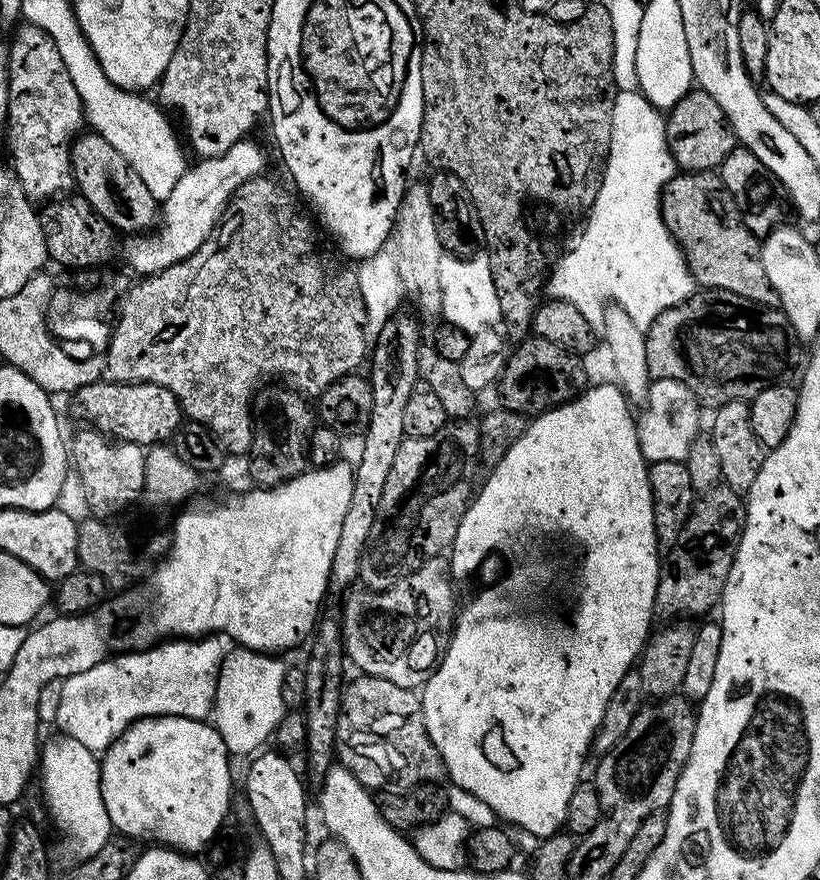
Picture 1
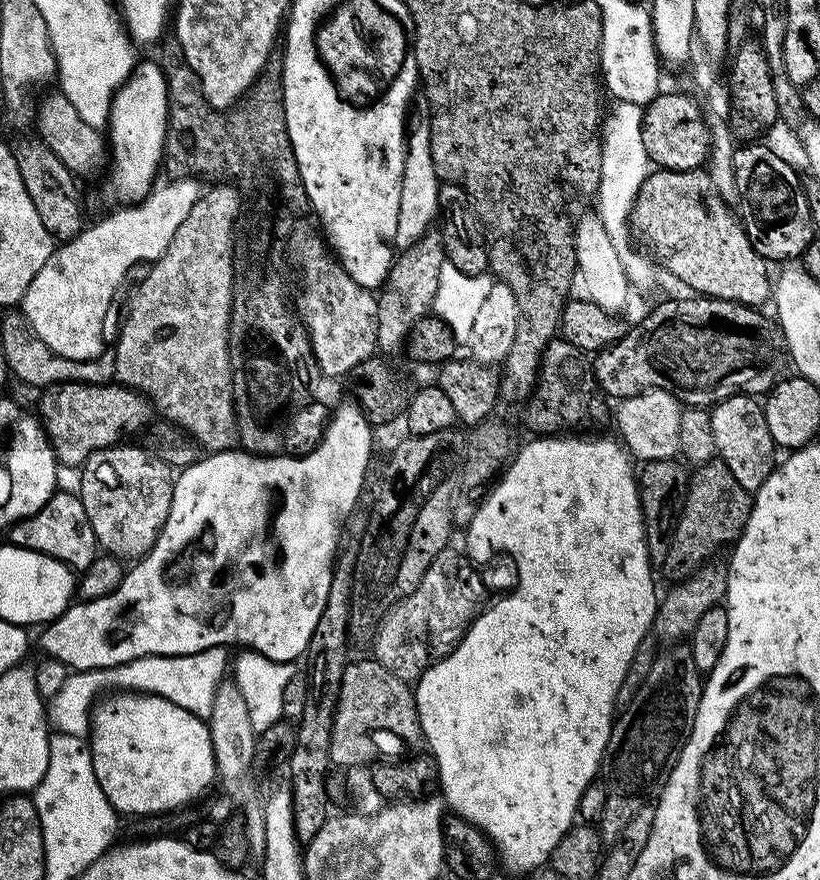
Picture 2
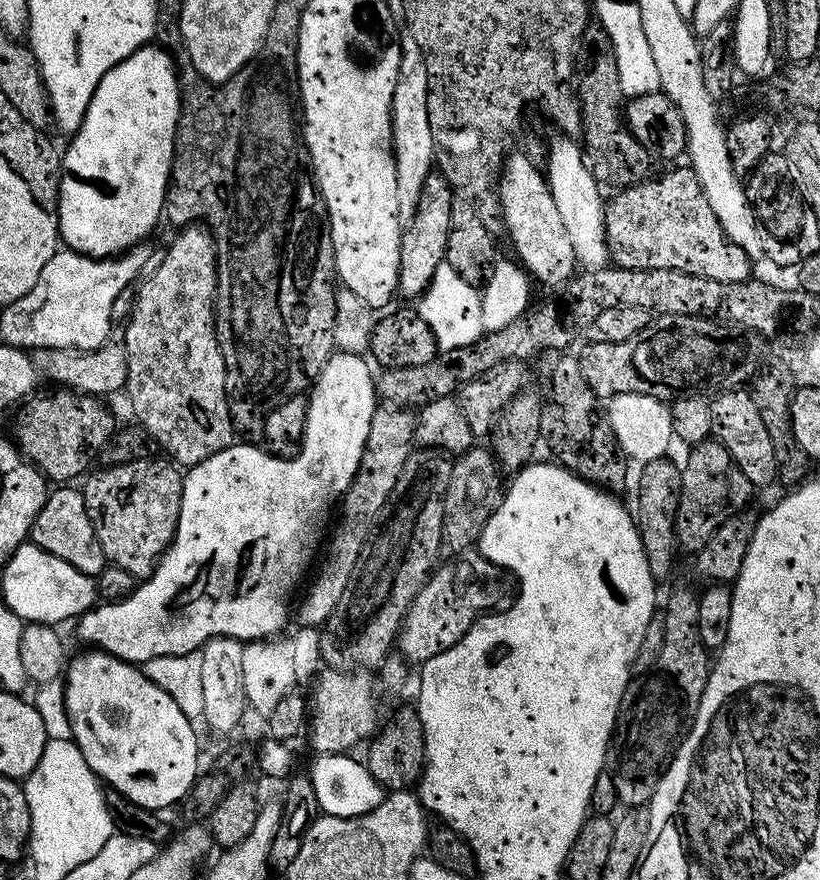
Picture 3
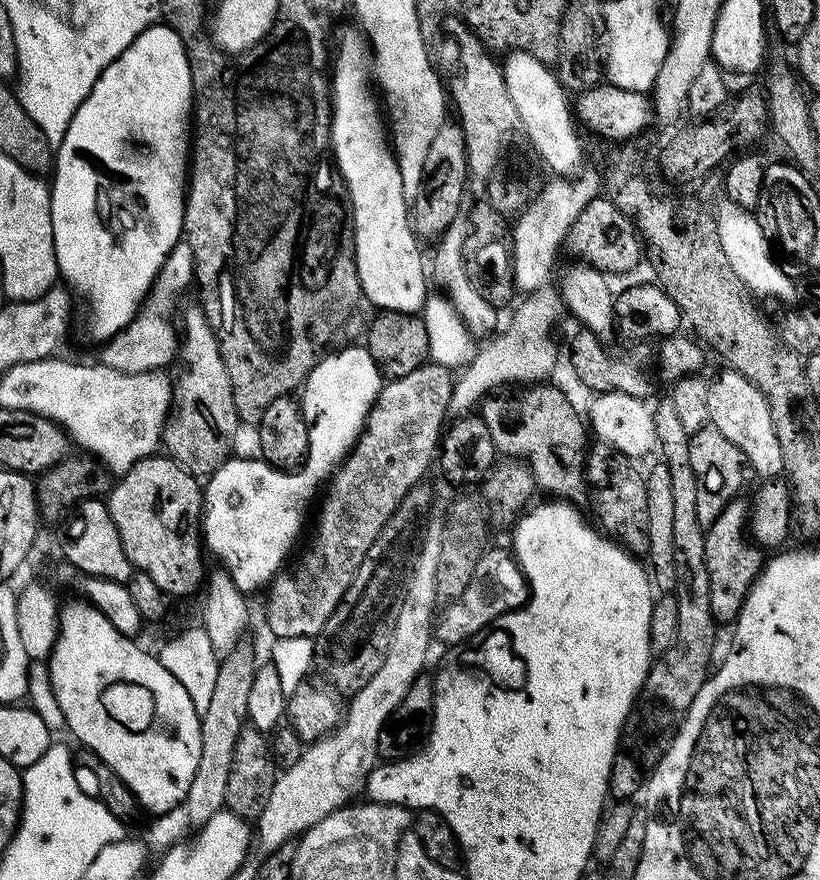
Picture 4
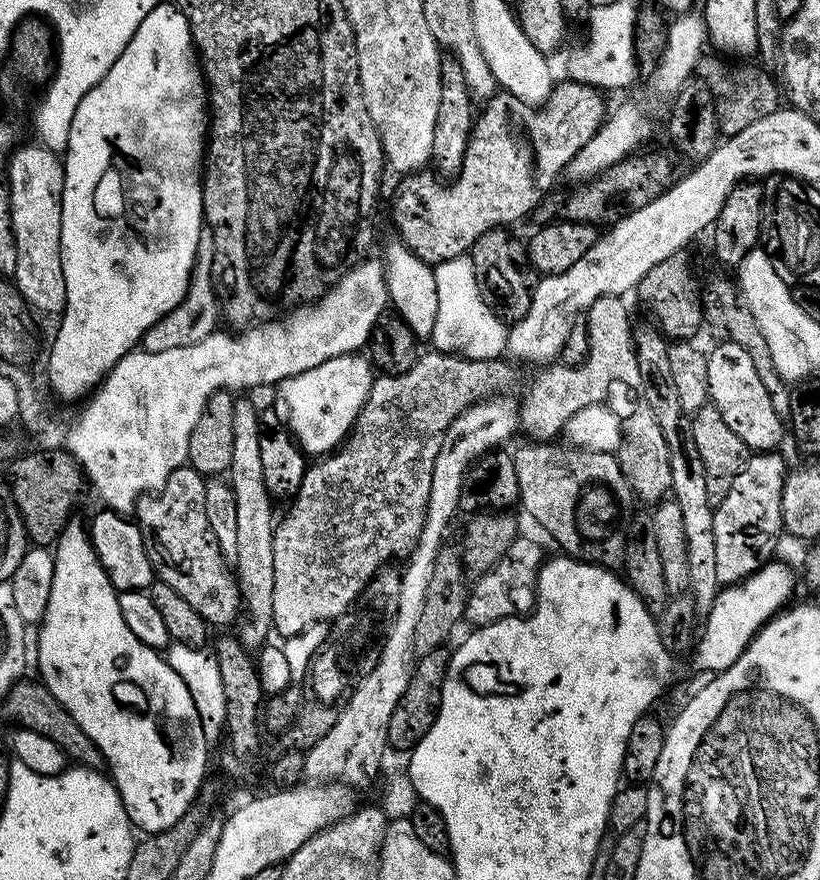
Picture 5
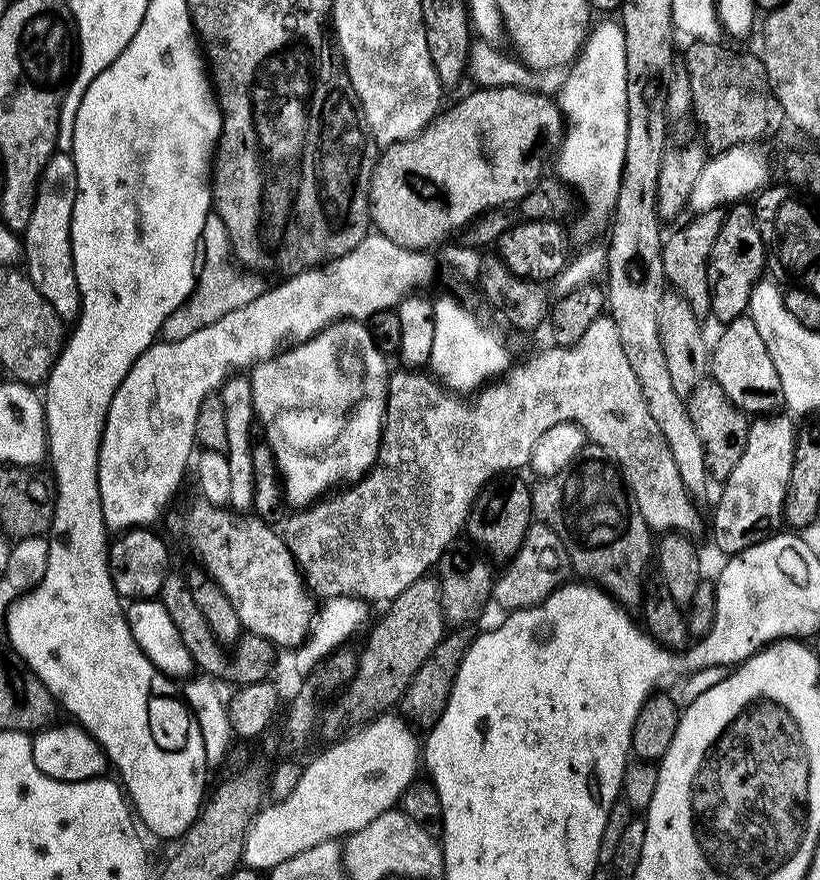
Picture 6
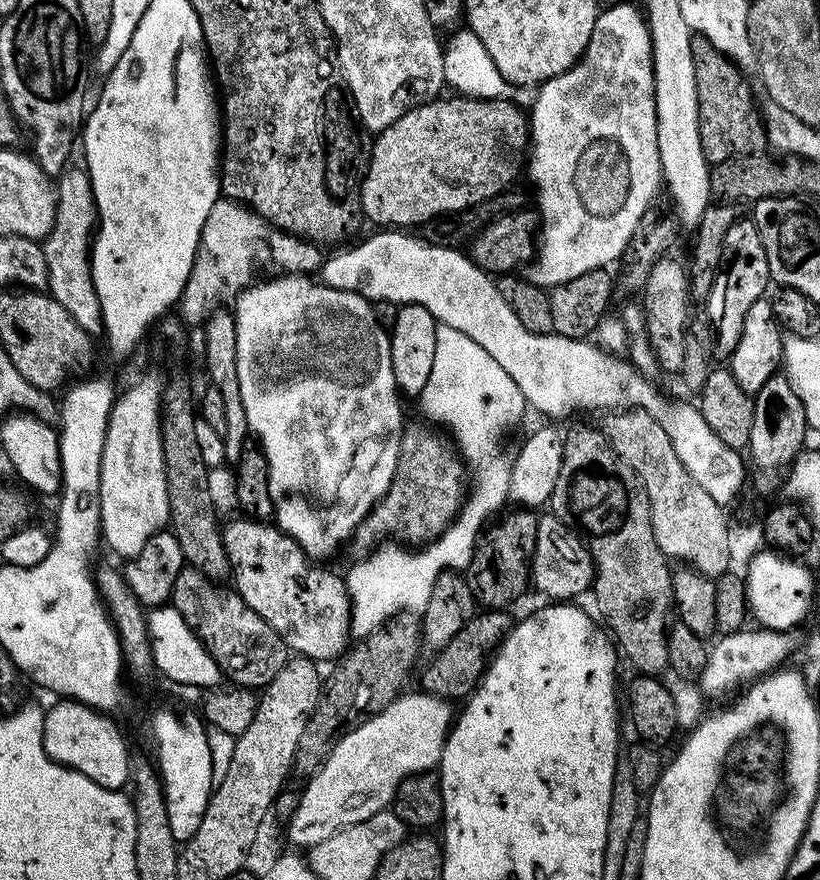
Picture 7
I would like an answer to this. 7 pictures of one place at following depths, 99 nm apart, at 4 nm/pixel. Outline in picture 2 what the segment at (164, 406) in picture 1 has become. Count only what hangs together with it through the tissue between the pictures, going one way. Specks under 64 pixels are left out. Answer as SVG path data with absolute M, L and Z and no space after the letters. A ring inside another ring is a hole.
M71 380L65 384L49 384L39 393L39 396L40 412L38 411L38 419L40 427L48 435L48 444L54 450L57 461L63 467L65 464L66 467L73 468L73 470L79 469L84 461L90 458L90 454L94 454L103 448L117 447L125 437L134 434L136 436L144 432L154 416L154 409L144 393L135 392L133 388L125 388L119 382L79 384L77 380Z

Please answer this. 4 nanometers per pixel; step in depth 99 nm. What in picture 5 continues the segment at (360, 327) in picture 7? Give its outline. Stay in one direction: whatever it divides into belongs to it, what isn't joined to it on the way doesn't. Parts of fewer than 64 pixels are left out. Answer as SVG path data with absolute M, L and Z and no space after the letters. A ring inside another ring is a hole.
M349 354L330 358L313 368L307 377L308 392L292 392L292 380L280 381L278 391L288 407L287 427L309 457L323 458L344 443L353 424L360 417L360 410L372 389L373 379L374 365L371 359L364 354Z

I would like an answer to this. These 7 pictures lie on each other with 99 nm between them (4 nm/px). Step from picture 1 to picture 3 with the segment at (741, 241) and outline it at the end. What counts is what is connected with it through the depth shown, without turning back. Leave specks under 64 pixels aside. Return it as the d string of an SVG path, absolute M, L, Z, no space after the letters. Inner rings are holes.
M683 166L658 176L613 191L612 201L605 203L605 234L611 263L617 268L673 268L724 283L749 279L753 261L728 240L692 169Z

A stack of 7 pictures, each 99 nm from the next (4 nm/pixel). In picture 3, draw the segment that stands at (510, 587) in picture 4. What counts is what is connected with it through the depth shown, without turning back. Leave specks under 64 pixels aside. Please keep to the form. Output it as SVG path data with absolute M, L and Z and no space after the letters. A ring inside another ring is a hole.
M479 554L473 556L473 560L458 561L456 568L441 563L414 598L398 637L398 648L405 661L423 662L450 650L450 646L457 644L487 609L484 607L492 600L492 588L484 580L490 579L498 568L493 561Z

